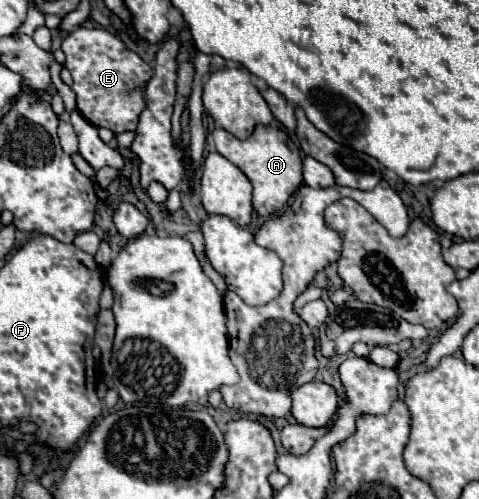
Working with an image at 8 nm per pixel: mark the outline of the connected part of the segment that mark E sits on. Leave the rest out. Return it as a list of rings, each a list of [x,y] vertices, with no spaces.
[[[78,27],[62,41],[62,51],[66,55],[64,67],[70,71],[76,93],[78,111],[96,127],[106,127],[110,131],[124,133],[136,129],[136,119],[144,109],[144,99],[140,99],[140,87],[152,77],[152,67],[134,51],[130,51],[118,35],[104,27]]]

